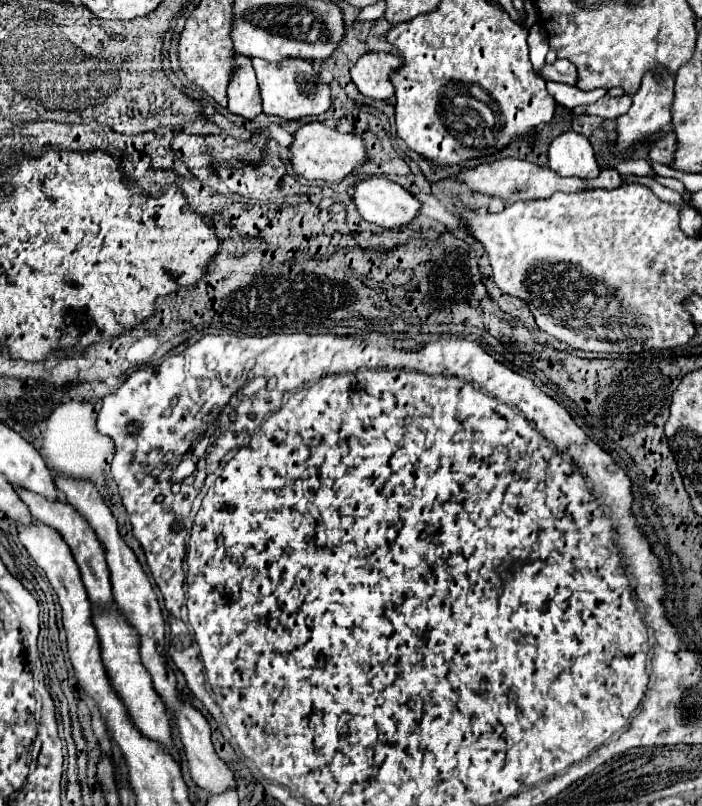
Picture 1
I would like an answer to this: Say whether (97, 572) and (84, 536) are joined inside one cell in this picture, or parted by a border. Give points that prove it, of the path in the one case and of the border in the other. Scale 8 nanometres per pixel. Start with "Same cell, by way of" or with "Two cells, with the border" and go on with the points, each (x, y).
Same cell, by way of (95, 559)

